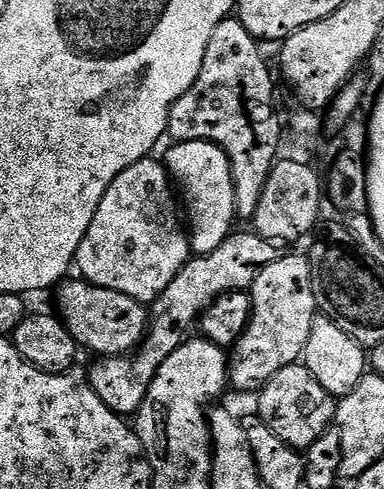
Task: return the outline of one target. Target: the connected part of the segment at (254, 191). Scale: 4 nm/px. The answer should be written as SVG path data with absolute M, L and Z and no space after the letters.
M239 19L218 23L214 35L210 35L198 79L174 103L168 116L167 136L173 142L206 140L225 152L236 192L236 215L240 219L251 219L258 211L258 199L280 149L280 121L272 114L272 73L259 48L256 38L242 27Z

